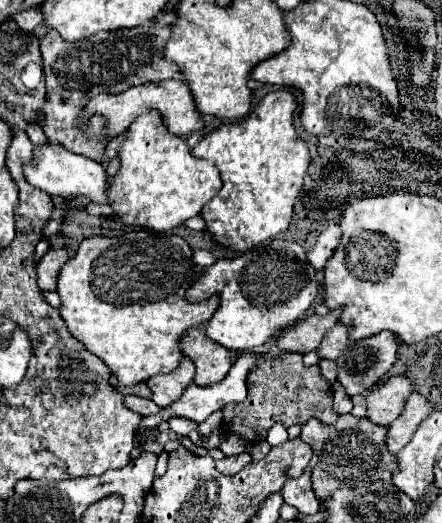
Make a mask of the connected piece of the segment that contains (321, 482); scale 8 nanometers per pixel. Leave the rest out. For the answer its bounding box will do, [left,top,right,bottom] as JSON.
[301,414,399,500]

